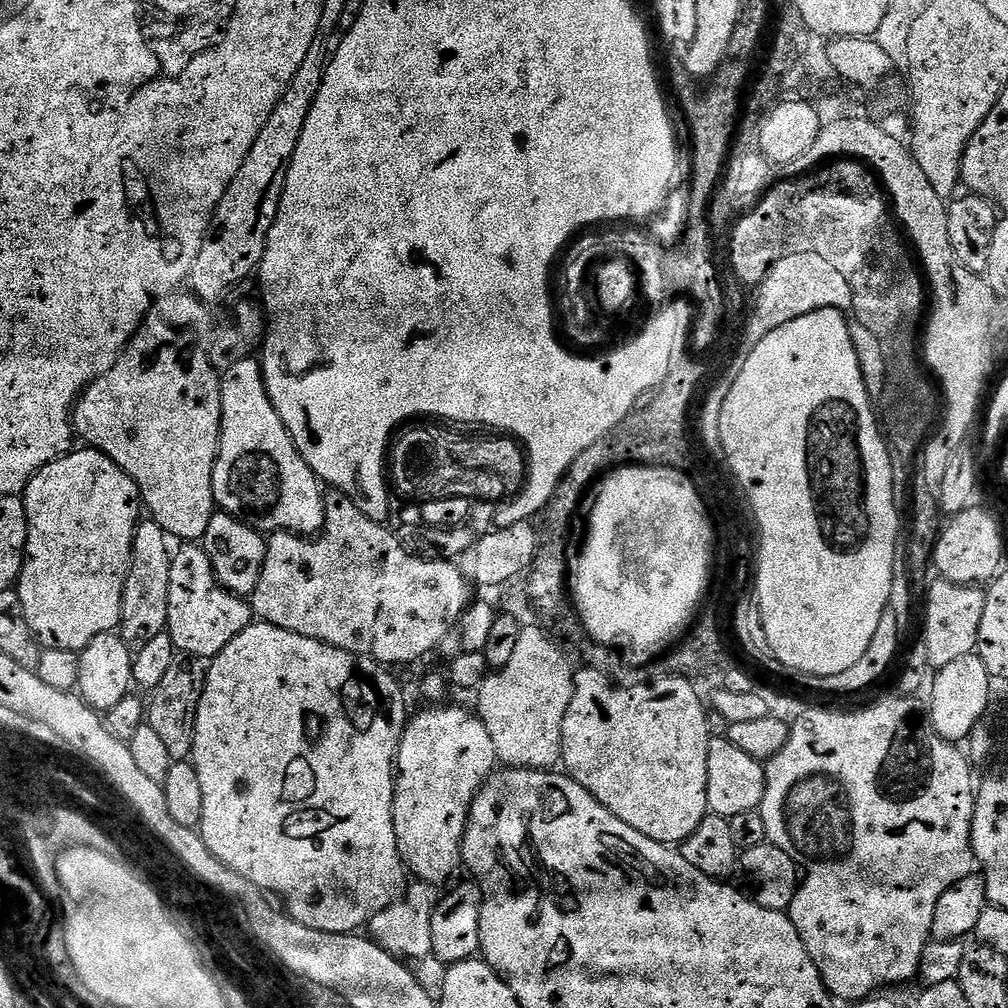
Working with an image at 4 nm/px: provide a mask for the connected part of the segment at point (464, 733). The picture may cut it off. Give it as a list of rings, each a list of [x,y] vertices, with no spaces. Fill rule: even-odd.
[[[428,706],[425,712],[420,712],[411,717],[408,723],[404,725],[404,733],[400,739],[400,749],[396,751],[396,793],[394,794],[394,830],[396,831],[396,841],[398,842],[398,850],[400,851],[401,861],[412,864],[428,864],[424,868],[423,883],[432,886],[435,880],[439,878],[440,872],[444,876],[452,876],[462,864],[462,841],[464,838],[464,829],[468,827],[468,809],[472,806],[473,793],[467,792],[464,788],[479,789],[480,785],[492,775],[497,767],[498,761],[496,751],[494,750],[494,742],[490,742],[490,733],[486,731],[486,726],[476,715],[475,711],[464,708],[440,708],[444,706]]]

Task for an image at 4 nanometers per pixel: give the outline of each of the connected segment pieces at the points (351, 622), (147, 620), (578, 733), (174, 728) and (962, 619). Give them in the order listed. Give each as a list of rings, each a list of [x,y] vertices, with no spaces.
[[[332,490],[324,497],[324,527],[320,529],[315,538],[305,538],[294,532],[274,532],[266,540],[266,558],[262,566],[262,574],[258,578],[258,586],[252,591],[250,603],[257,621],[273,624],[282,630],[290,630],[294,634],[302,634],[306,638],[314,638],[326,642],[335,648],[341,648],[347,652],[353,652],[359,656],[369,656],[377,664],[393,666],[392,664],[412,664],[423,656],[428,656],[439,649],[440,643],[446,638],[446,634],[456,624],[456,619],[466,611],[468,605],[473,603],[473,585],[464,576],[459,563],[447,558],[432,558],[428,560],[423,555],[408,552],[400,544],[395,531],[387,532],[385,525],[379,520],[372,520],[346,494]]]
[[[144,518],[136,525],[136,537],[134,538],[134,546],[132,547],[132,565],[128,571],[128,578],[126,580],[126,586],[124,587],[122,614],[120,615],[120,627],[118,629],[119,635],[123,636],[124,641],[126,641],[129,646],[141,646],[150,642],[151,639],[158,639],[165,635],[168,627],[168,611],[170,610],[170,566],[172,565],[172,552],[170,551],[170,547],[168,548],[168,543],[170,543],[169,537],[162,530],[162,526],[158,526],[156,520]]]
[[[584,666],[581,669],[581,672],[579,669],[575,673],[574,698],[566,710],[566,718],[562,722],[562,764],[567,775],[578,781],[602,807],[610,810],[610,814],[622,818],[622,822],[626,822],[626,826],[638,830],[638,834],[646,834],[646,838],[659,844],[679,846],[700,825],[702,818],[709,815],[708,803],[706,802],[706,754],[710,739],[709,713],[706,711],[705,701],[703,704],[699,694],[696,693],[697,685],[681,676],[664,674],[661,680],[652,680],[649,684],[632,684],[629,688],[619,688],[618,685],[611,684],[599,672],[599,667]]]
[[[176,652],[170,670],[163,675],[156,688],[151,689],[152,702],[150,700],[146,706],[146,723],[162,738],[174,762],[184,762],[191,757],[194,746],[194,722],[207,677],[208,664],[201,657]]]
[[[936,578],[928,592],[928,613],[924,616],[924,635],[928,663],[933,669],[950,666],[963,656],[976,651],[978,626],[982,626],[985,589],[971,584],[955,584],[943,578]]]

